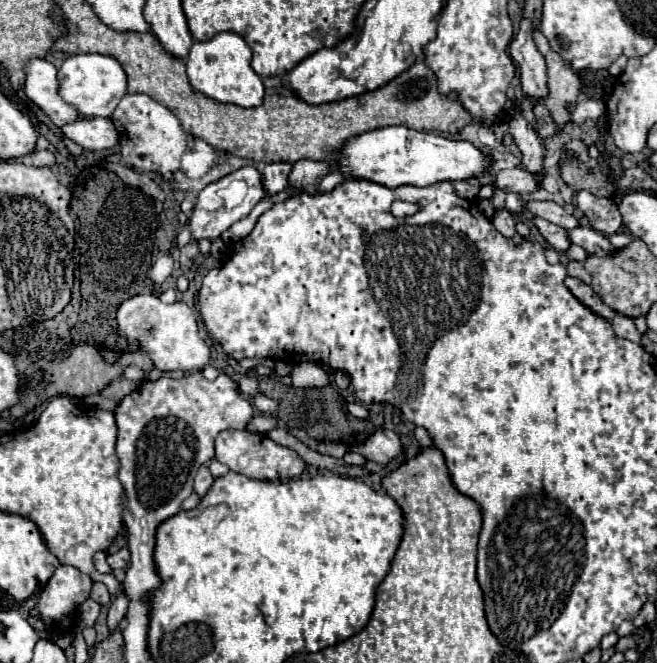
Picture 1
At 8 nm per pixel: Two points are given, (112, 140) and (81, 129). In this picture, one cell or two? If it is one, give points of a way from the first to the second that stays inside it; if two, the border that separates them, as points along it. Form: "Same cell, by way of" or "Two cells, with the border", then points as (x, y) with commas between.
Same cell, by way of (97, 134)

